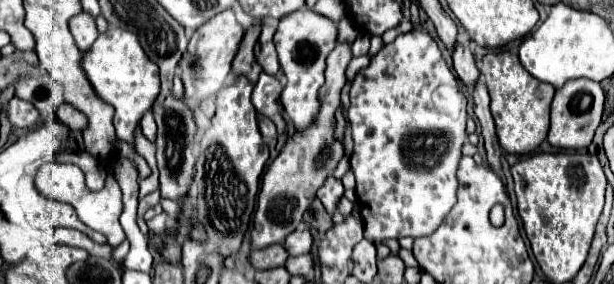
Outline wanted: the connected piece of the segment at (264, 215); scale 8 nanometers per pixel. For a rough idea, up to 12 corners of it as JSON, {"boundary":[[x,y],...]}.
{"boundary":[[326,59],[322,109],[264,173],[252,247],[282,243],[344,157],[334,113],[352,59]]}

